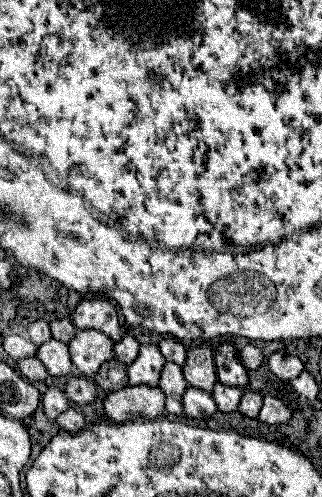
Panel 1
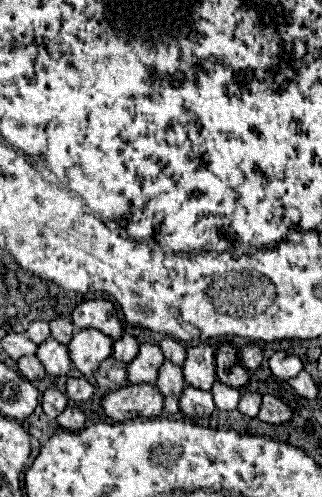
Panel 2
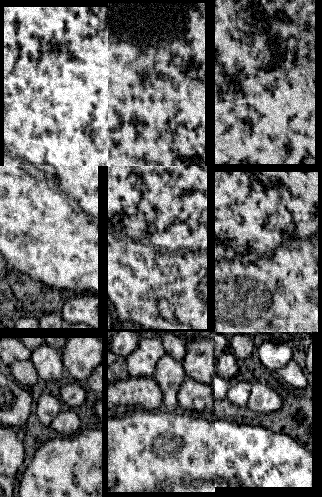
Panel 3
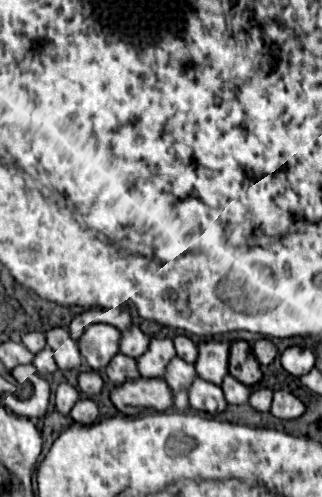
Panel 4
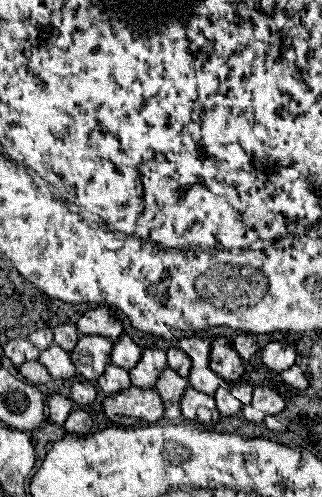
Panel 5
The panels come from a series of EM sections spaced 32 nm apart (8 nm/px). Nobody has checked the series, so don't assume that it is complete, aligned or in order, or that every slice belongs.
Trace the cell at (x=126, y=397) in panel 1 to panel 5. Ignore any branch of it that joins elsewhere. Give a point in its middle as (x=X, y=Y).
(x=134, y=405)

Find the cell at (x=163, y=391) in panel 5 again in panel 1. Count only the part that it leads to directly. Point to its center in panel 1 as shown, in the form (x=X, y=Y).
(x=172, y=383)

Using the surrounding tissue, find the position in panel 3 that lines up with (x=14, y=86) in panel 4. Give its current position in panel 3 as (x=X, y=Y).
(x=32, y=87)

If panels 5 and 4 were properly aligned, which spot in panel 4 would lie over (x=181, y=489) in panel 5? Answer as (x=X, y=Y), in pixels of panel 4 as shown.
(x=187, y=477)

